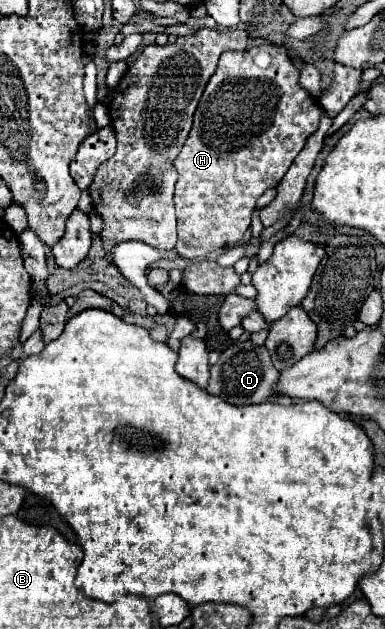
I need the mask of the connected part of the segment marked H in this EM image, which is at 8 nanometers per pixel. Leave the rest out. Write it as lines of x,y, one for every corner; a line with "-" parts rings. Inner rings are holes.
258,45
244,51
224,51
216,73
210,77
204,95
194,113
190,135
174,159
178,183
174,193
178,241
176,251
188,259
204,259
208,253
222,251
224,245
242,243
250,229
250,217
256,201
266,189
278,187
296,155
302,151
308,135
320,123
320,105
298,85
298,69
288,59
286,49
278,45

